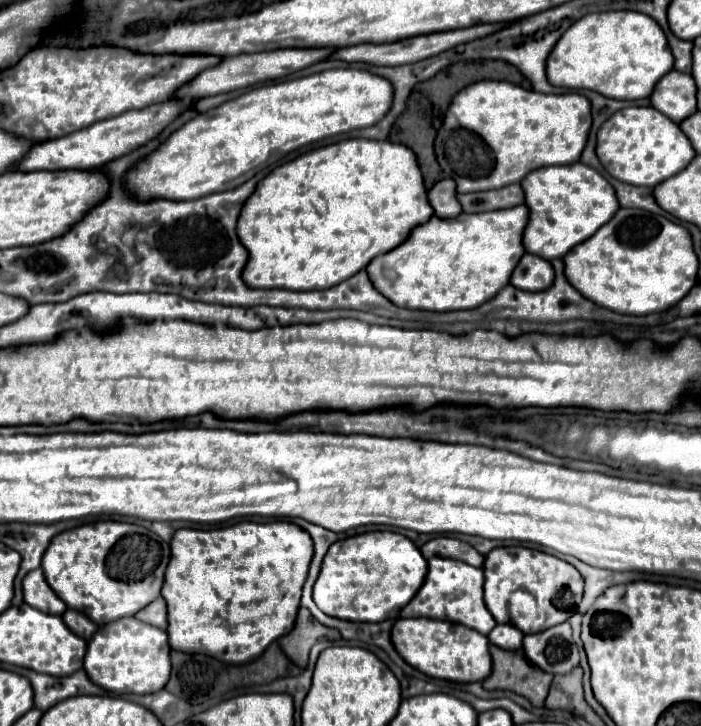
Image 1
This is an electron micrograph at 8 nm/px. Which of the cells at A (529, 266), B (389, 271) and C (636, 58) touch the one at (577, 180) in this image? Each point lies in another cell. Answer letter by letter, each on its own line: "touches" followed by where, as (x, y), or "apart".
A: touches (538, 255)
B: touches (525, 227)
C: apart

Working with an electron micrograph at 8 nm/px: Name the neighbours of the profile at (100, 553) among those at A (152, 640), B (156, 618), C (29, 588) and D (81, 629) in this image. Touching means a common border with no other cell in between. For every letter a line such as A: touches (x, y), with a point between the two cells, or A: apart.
A: touches (115, 619)
B: touches (146, 605)
C: touches (53, 589)
D: touches (84, 615)

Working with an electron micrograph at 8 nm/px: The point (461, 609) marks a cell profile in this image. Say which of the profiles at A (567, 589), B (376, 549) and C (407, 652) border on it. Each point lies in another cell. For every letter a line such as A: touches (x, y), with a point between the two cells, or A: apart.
A: touches (484, 600)
B: touches (418, 589)
C: touches (448, 621)

